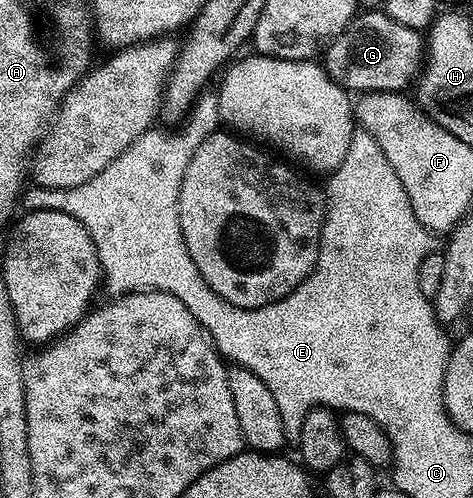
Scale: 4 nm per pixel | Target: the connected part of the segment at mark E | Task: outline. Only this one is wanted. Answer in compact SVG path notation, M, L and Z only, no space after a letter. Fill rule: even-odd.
M202 92L201 96L194 101L193 108L185 114L183 120L178 124L181 125L178 129L169 130L160 129L160 127L149 129L143 135L139 135L139 139L135 139L135 143L131 143L131 147L127 147L127 151L123 151L107 167L103 167L103 171L99 175L87 179L87 183L83 183L74 189L26 188L21 194L20 208L25 211L54 209L79 219L79 223L83 223L83 227L95 243L97 258L101 260L103 281L104 284L109 284L110 294L120 295L122 293L136 293L146 289L157 289L160 293L175 295L175 299L179 299L179 303L183 303L183 307L187 307L187 311L191 311L191 315L195 315L198 323L205 328L207 335L213 341L213 345L217 348L217 352L221 354L226 362L232 363L234 366L240 366L242 369L249 369L271 389L271 394L274 395L275 401L279 405L286 442L293 443L294 441L294 443L297 443L301 441L303 419L308 415L310 409L324 407L330 411L338 411L337 409L345 411L350 408L349 397L351 400L357 401L356 413L367 415L371 419L375 419L375 423L380 425L389 425L389 429L393 429L393 433L397 433L397 437L405 437L405 433L401 433L401 429L417 429L417 425L409 425L409 417L417 417L417 413L425 413L425 421L433 421L433 425L445 425L445 421L441 421L441 406L445 404L445 368L449 362L451 341L445 338L444 332L446 330L433 311L432 300L425 297L423 291L419 291L419 275L417 274L419 263L423 263L423 259L428 253L434 252L433 240L435 240L435 237L430 230L423 227L423 223L419 223L419 219L407 199L407 191L403 191L403 183L399 183L399 175L395 175L391 163L387 163L387 155L383 155L379 143L375 143L375 139L366 129L358 128L354 132L353 142L347 151L347 159L343 159L340 167L328 178L329 189L327 185L325 226L321 229L321 246L319 247L319 255L313 272L307 275L307 279L303 279L303 283L299 283L299 287L295 287L295 291L291 291L283 299L258 309L240 309L231 303L227 303L227 299L223 299L215 291L211 291L211 287L203 279L203 275L199 275L199 267L195 267L195 263L185 246L185 240L181 234L181 224L179 223L179 211L177 210L179 207L179 191L183 183L183 175L187 171L187 163L191 163L196 149L211 134L218 132L221 124L222 119L219 115L216 92ZM106 179L112 179L114 185L121 188L122 193L127 195L123 203L126 207L132 209L129 213L129 225L125 225L125 233L121 233L121 225L117 225L117 217L113 213L112 204L105 201Z

